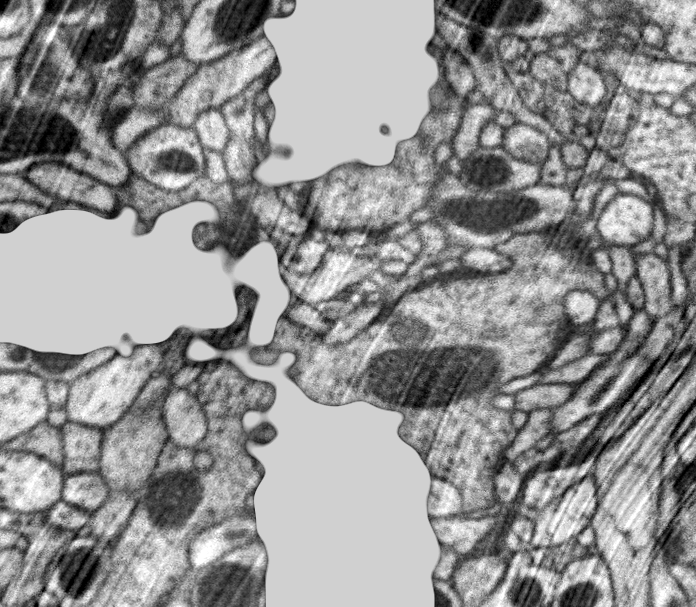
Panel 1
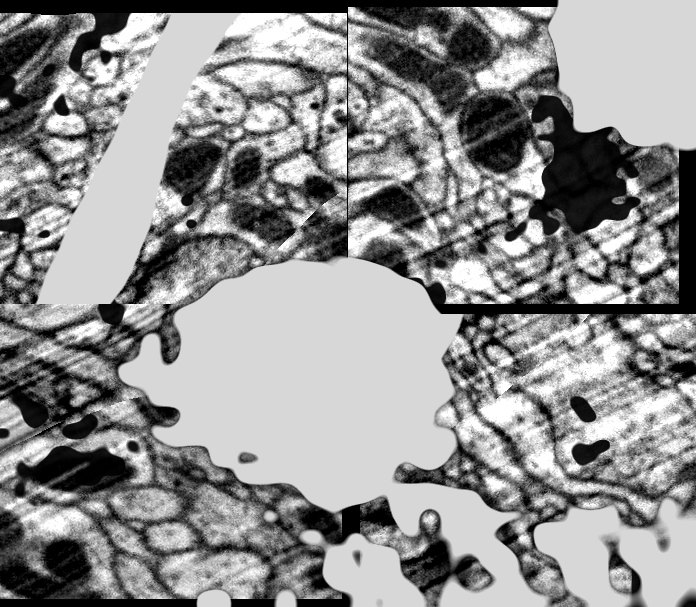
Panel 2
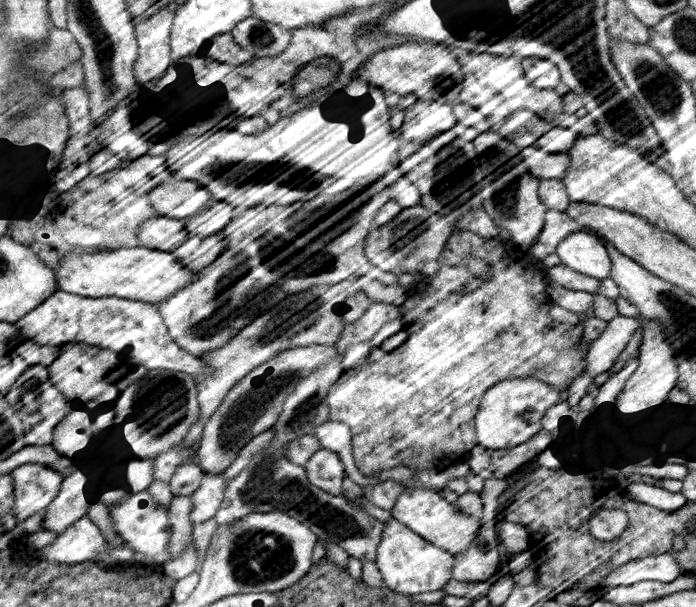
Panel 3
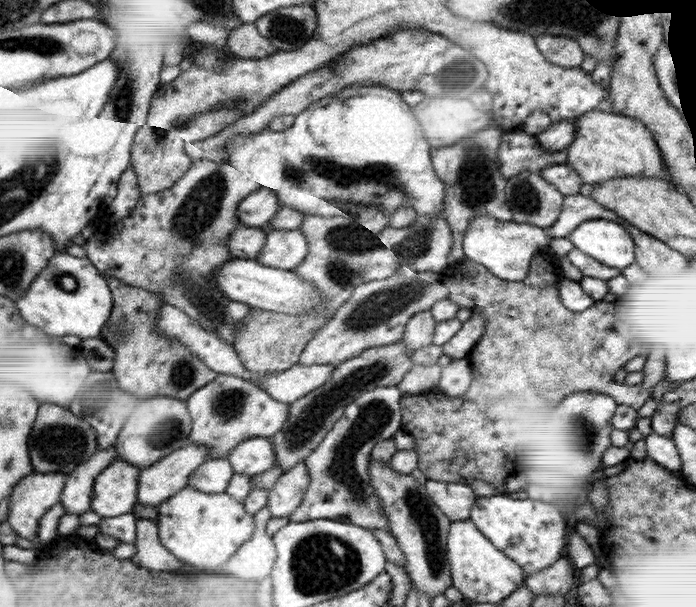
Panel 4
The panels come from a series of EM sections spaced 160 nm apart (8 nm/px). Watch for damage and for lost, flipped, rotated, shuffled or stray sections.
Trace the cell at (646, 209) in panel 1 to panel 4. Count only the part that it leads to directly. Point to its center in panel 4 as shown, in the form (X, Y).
(602, 240)

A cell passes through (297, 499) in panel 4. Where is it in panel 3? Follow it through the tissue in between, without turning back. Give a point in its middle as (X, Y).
(205, 502)

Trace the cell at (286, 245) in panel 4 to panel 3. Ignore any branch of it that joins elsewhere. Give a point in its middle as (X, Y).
(197, 253)

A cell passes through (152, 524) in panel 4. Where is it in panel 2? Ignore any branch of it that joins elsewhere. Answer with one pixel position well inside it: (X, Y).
(600, 297)

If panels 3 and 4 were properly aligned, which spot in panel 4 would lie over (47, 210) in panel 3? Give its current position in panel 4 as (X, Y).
(108, 221)

